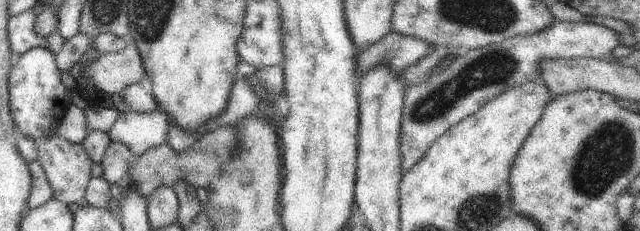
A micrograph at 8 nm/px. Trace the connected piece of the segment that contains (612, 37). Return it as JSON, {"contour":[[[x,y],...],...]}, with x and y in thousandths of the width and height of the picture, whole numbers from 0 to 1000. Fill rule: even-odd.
{"contour":[[[867,82],[864,108],[845,143],[833,147],[831,156],[816,152],[814,160],[800,160],[788,182],[783,182],[777,195],[763,195],[758,203],[750,203],[748,212],[741,212],[736,221],[727,221],[727,229],[719,225],[719,242],[708,268],[708,281],[703,281],[698,299],[688,307],[686,316],[678,316],[673,333],[666,338],[656,364],[647,364],[633,398],[633,420],[630,433],[630,472],[627,502],[627,558],[625,558],[625,615],[623,615],[623,654],[627,658],[627,758],[631,762],[636,745],[641,745],[641,732],[645,719],[650,719],[652,701],[656,701],[663,671],[672,649],[672,636],[700,563],[705,545],[709,545],[714,528],[719,528],[725,506],[741,494],[750,463],[755,463],[761,442],[766,442],[772,420],[777,420],[784,390],[791,390],[798,372],[814,368],[820,355],[828,351],[844,351],[845,338],[845,299],[839,286],[844,264],[852,264],[853,255],[944,255],[956,260],[956,225],[969,199],[969,143],[953,126],[936,100],[894,100],[894,95],[875,95]]]}

